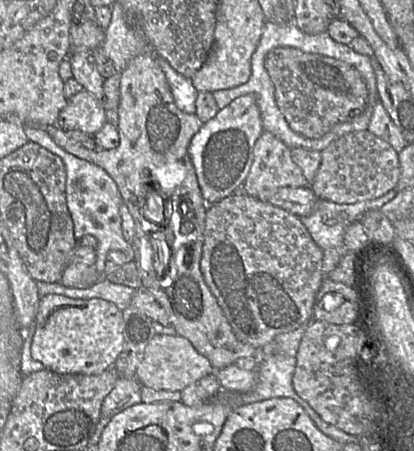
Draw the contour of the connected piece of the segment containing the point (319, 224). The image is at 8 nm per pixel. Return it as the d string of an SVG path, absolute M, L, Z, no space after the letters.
M394 189L390 190L380 198L353 204L336 204L325 199L318 199L312 213L309 216L301 218L311 237L323 252L322 273L324 278L328 277L328 275L337 267L342 256L346 252L343 241L346 228L350 224L362 219L363 215L368 211L380 209L396 195L397 191Z

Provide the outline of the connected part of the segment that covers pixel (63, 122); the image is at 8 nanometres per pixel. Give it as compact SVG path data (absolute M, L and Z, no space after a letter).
M88 91L73 96L60 112L56 126L62 130L76 129L94 135L106 121L106 109Z

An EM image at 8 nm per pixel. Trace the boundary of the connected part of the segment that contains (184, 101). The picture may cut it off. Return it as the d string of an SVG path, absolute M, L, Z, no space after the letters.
M158 58L158 63L165 73L177 107L183 112L194 114L196 111L195 102L199 92L193 86L192 79L177 73L164 59Z

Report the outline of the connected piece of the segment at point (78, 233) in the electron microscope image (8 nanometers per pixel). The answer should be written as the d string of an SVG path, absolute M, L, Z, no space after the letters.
M29 125L25 127L25 134L29 142L34 142L48 151L60 157L66 167L66 199L67 206L74 223L74 234L79 240L85 235L96 237L96 262L94 266L101 275L105 273L105 262L107 254L112 250L124 251L133 255L134 250L124 238L122 230L122 218L120 208L123 203L119 188L115 180L101 167L89 161L80 159L58 146L45 127Z

